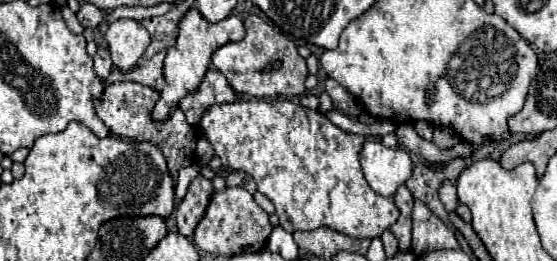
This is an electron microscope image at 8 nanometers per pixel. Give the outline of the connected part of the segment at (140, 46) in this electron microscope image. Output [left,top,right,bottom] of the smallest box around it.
[105,20,149,72]

